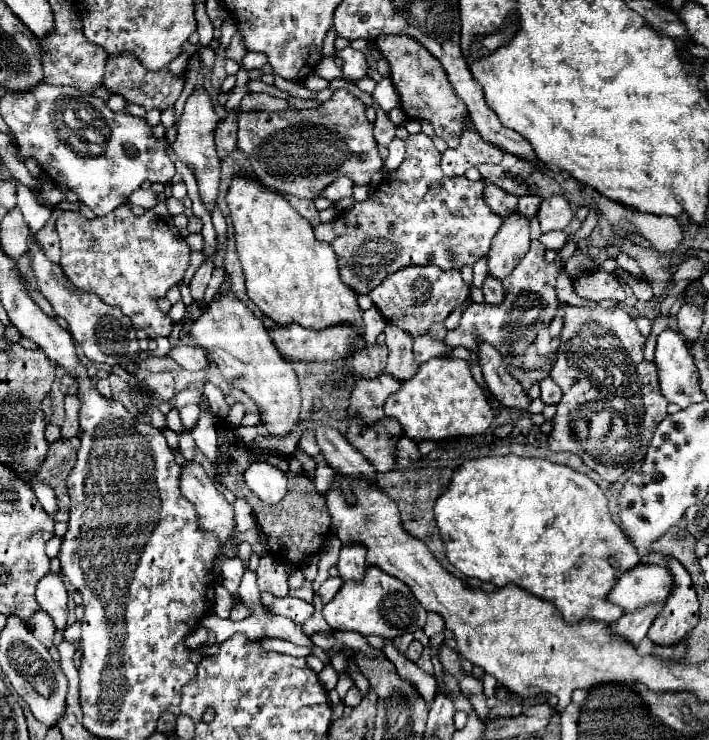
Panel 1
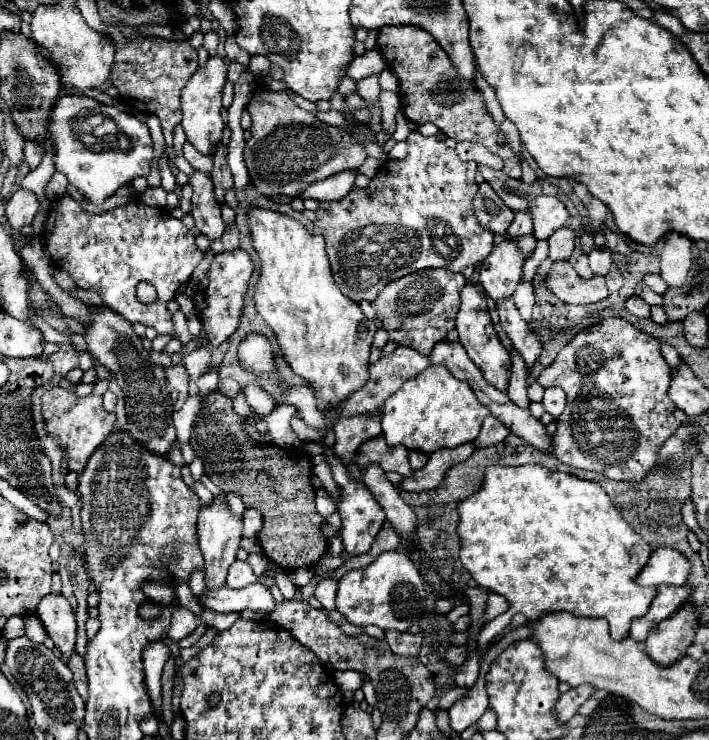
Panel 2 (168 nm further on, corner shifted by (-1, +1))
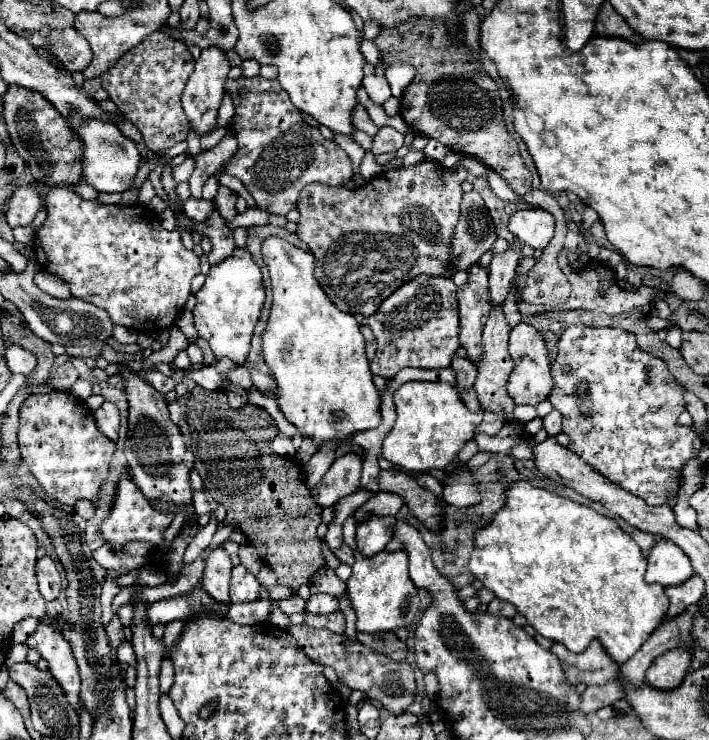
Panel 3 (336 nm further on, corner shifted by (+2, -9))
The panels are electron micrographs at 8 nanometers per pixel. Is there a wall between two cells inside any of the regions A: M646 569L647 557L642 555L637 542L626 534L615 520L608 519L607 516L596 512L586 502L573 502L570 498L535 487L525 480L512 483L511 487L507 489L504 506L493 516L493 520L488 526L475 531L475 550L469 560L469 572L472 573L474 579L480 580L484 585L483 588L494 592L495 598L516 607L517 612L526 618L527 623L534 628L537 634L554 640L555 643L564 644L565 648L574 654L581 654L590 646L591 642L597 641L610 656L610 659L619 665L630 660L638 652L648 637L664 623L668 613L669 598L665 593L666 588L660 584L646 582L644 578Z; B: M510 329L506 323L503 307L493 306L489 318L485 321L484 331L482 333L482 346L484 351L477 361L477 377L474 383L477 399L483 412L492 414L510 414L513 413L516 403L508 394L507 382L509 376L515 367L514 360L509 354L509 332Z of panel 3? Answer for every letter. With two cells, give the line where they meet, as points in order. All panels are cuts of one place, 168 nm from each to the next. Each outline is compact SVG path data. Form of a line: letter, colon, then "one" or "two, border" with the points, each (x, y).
A: one
B: one

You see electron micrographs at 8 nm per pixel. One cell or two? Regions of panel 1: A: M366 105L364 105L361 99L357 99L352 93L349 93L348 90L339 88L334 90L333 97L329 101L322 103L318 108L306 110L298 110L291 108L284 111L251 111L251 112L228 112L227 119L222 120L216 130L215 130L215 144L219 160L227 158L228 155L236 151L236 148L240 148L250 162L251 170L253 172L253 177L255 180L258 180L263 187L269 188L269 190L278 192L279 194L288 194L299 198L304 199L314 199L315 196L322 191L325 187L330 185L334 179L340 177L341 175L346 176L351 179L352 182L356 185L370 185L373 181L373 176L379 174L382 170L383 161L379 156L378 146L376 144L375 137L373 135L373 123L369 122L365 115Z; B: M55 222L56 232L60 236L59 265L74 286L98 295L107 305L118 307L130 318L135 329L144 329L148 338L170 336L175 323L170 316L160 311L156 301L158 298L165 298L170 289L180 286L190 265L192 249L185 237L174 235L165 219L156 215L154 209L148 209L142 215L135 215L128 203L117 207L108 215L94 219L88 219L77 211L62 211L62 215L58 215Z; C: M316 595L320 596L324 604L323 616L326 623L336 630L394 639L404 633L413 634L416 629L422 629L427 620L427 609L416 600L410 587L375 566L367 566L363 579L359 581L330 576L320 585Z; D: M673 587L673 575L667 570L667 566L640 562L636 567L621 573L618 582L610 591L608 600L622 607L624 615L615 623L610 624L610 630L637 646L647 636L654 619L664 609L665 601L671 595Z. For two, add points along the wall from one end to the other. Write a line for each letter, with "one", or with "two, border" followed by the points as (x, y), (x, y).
A: two, border (238, 112), (236, 119), (237, 147)
B: one
C: two, border (343, 580), (335, 595), (324, 605)
D: two, border (664, 602), (662, 600), (649, 602), (643, 607), (638, 607), (624, 614)

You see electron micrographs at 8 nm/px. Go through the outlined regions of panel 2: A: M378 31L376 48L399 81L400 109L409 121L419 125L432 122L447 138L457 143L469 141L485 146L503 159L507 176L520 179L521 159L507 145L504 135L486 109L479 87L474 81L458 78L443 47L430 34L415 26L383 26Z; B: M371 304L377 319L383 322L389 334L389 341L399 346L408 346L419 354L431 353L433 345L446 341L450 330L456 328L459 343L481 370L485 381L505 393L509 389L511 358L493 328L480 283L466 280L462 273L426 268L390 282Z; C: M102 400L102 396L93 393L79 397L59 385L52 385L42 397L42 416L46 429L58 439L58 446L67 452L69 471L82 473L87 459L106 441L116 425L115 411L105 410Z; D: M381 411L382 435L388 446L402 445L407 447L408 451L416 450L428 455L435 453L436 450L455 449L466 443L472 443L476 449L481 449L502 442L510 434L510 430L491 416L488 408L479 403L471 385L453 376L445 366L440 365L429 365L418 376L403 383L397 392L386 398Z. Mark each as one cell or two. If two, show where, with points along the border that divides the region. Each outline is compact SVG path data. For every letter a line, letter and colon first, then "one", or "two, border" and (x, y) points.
A: one
B: two, border (468, 281), (459, 293), (458, 312), (455, 315), (456, 327)
C: one
D: two, border (489, 414), (482, 422), (479, 434), (471, 442)

